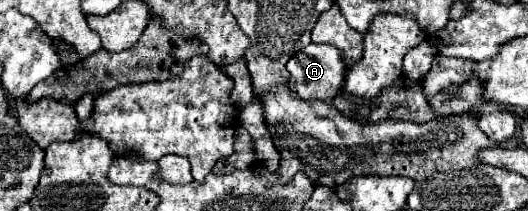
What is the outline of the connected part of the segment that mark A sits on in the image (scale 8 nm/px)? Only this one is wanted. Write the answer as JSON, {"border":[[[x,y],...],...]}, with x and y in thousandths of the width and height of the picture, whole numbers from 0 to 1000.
{"border":[[[583,209],[545,284],[542,322],[572,474],[610,483],[625,483],[644,436],[655,341],[644,246],[621,209]]]}

